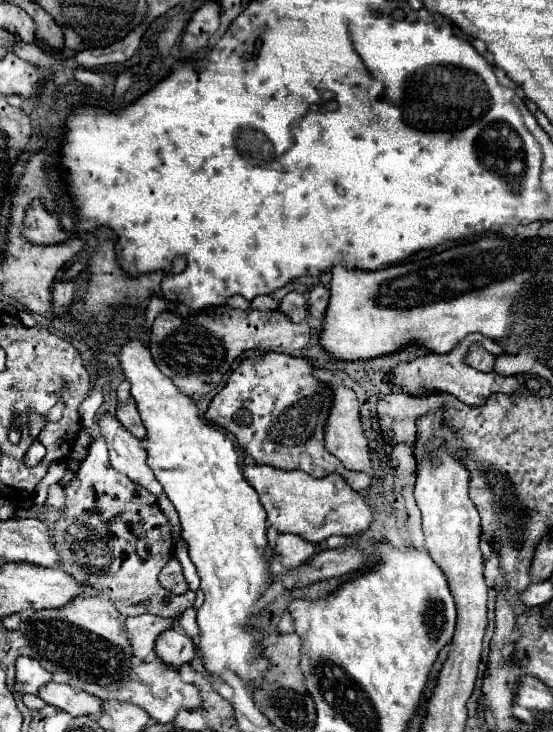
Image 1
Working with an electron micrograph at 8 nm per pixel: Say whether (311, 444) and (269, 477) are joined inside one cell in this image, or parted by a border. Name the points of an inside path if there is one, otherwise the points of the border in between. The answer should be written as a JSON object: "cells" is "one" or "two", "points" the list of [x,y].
{"cells":"two","points":[[256,463],[259,465],[269,464],[274,468],[280,468],[280,470],[304,471],[317,479],[322,479],[336,473],[343,477],[348,485]]}

